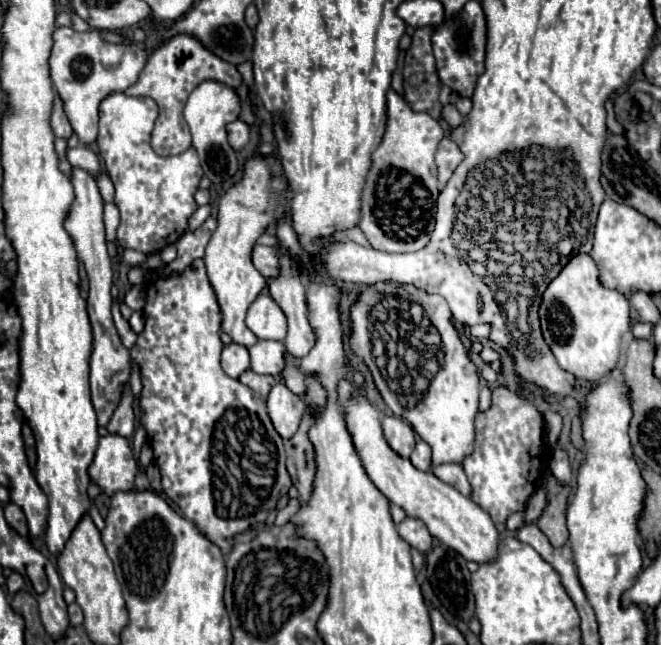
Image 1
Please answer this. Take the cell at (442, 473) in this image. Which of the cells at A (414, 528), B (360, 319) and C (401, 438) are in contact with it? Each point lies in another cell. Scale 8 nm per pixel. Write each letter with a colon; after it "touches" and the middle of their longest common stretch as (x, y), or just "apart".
A: apart
B: touches (447, 462)
C: apart

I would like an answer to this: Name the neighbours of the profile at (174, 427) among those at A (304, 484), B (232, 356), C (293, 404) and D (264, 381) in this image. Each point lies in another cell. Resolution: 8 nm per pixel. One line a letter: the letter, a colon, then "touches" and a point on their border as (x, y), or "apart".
A: touches (285, 463)
B: touches (222, 368)
C: touches (271, 421)
D: touches (251, 389)

